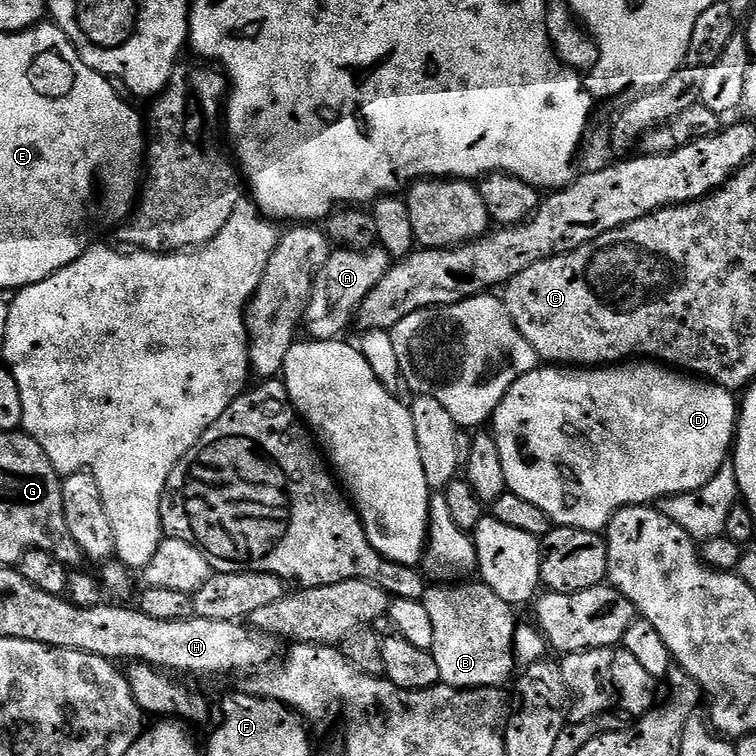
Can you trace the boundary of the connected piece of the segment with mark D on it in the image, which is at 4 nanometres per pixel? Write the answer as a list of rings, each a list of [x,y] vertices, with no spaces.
[[[624,362],[619,366],[538,366],[533,372],[527,372],[502,398],[496,407],[496,413],[490,421],[492,437],[498,442],[498,458],[502,458],[502,470],[506,470],[508,491],[534,502],[538,510],[548,515],[553,525],[562,528],[581,528],[591,532],[603,533],[612,516],[619,508],[648,506],[665,497],[682,495],[706,486],[712,476],[729,459],[734,448],[734,437],[738,427],[738,400],[727,388],[720,388],[703,378],[693,378],[681,374],[659,362]]]

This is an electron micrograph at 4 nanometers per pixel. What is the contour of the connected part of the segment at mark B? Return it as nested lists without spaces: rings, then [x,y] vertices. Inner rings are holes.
[[[482,582],[436,584],[425,589],[423,601],[433,625],[434,642],[430,651],[438,665],[441,683],[465,690],[505,687],[504,684],[514,668],[516,669],[514,645],[518,620],[514,616],[513,605],[504,602],[498,594],[494,594],[494,590],[490,590]]]

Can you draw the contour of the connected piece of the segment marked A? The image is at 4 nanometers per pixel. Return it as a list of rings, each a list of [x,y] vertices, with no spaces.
[[[377,246],[368,252],[346,252],[336,250],[329,255],[325,264],[316,273],[316,281],[312,287],[312,297],[306,306],[306,314],[302,325],[303,331],[313,340],[334,340],[343,337],[348,323],[353,323],[360,304],[382,282],[382,278],[390,267],[390,257]]]

